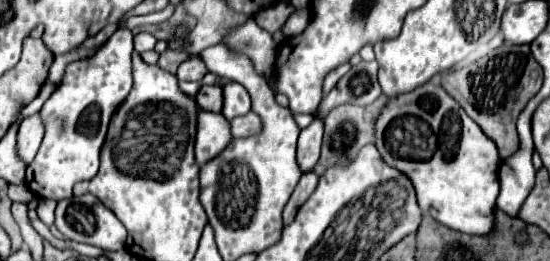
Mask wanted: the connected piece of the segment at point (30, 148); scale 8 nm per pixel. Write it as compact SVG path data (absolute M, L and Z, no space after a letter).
M39 114L27 116L21 122L19 132L17 132L17 156L25 164L29 164L35 158L39 144L41 144L41 138L43 138L43 122L41 122Z

